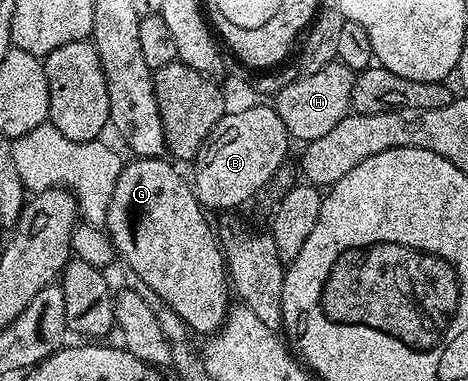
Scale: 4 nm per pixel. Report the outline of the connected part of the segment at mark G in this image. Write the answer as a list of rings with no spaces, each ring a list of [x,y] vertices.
[[[163,157],[132,158],[117,179],[116,189],[109,201],[105,230],[118,256],[131,266],[132,273],[148,287],[146,290],[160,304],[166,305],[177,317],[183,319],[194,334],[196,331],[202,337],[210,337],[222,326],[229,310],[227,265],[213,223],[211,227],[210,221],[203,216],[206,215],[205,209],[195,195],[194,186],[188,180],[186,183],[170,165]]]

